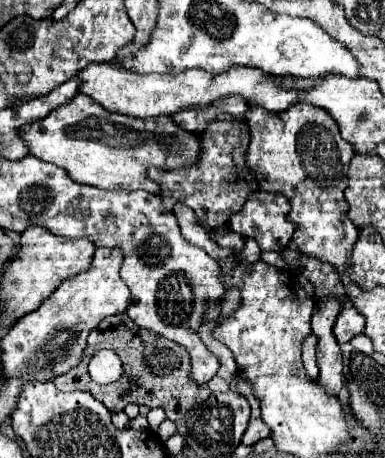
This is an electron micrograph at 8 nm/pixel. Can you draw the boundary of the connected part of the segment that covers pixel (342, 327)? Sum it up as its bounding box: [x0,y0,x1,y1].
[334,306,364,344]

